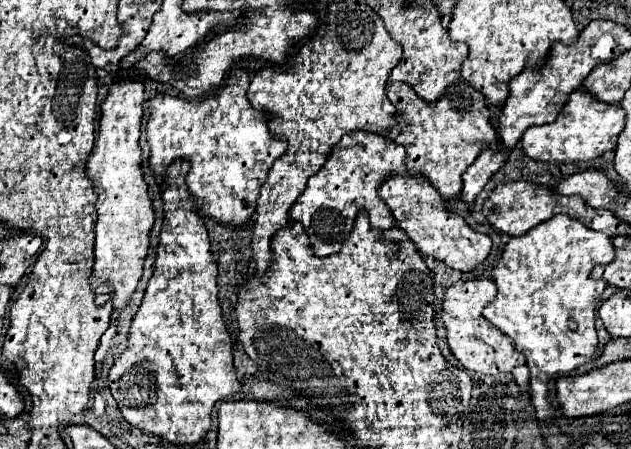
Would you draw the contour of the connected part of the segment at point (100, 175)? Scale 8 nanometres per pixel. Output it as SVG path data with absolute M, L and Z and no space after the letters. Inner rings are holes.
M128 79L114 83L106 101L102 103L102 117L98 123L98 135L94 149L88 157L88 177L94 181L98 191L98 221L96 221L96 245L94 245L94 275L92 289L96 293L96 304L103 305L114 293L114 313L122 311L134 293L148 253L148 233L154 223L152 201L148 185L142 179L140 163L140 121L142 121L144 83L140 79Z

